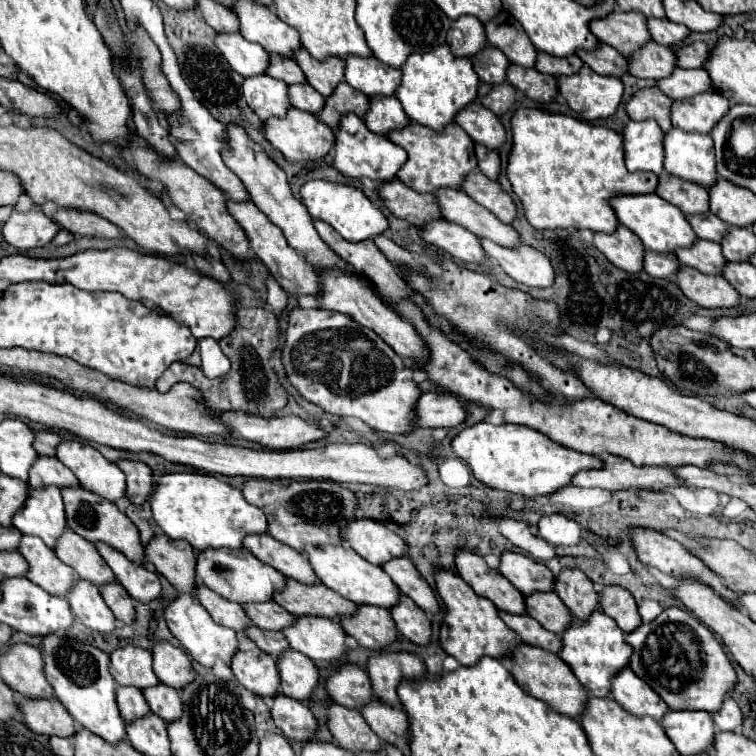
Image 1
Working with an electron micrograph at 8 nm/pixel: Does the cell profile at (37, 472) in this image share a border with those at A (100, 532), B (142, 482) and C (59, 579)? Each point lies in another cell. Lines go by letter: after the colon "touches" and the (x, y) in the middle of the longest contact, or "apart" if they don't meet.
A: touches (70, 486)
B: apart
C: apart

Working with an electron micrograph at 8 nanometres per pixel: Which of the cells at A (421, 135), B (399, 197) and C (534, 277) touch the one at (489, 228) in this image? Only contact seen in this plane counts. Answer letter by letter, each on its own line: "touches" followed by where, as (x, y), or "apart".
A: touches (446, 187)
B: touches (437, 204)
C: touches (499, 243)

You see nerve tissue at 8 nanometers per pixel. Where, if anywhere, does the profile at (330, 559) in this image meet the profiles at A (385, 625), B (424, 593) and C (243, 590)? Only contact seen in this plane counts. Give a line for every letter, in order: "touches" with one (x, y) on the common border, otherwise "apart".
A: touches (373, 605)
B: touches (390, 578)
C: apart

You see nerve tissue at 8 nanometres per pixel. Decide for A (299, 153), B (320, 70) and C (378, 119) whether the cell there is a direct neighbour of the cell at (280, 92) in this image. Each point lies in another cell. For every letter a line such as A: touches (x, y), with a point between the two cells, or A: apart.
A: touches (277, 115)
B: apart
C: apart

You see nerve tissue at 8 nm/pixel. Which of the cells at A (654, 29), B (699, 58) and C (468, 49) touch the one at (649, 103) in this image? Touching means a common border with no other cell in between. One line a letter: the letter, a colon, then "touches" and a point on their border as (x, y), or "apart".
A: apart
B: apart
C: apart

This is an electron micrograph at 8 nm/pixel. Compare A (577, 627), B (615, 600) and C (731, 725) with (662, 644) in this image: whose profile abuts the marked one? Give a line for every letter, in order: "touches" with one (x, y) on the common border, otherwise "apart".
A: touches (630, 647)
B: touches (634, 628)
C: touches (722, 703)

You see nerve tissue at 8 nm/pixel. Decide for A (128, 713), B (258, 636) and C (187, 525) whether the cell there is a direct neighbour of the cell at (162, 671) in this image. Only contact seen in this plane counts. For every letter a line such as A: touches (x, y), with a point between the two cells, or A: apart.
A: apart
B: apart
C: apart

